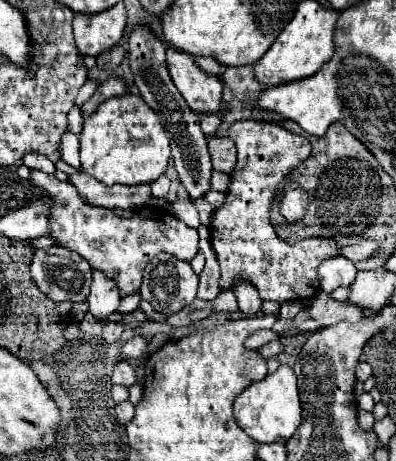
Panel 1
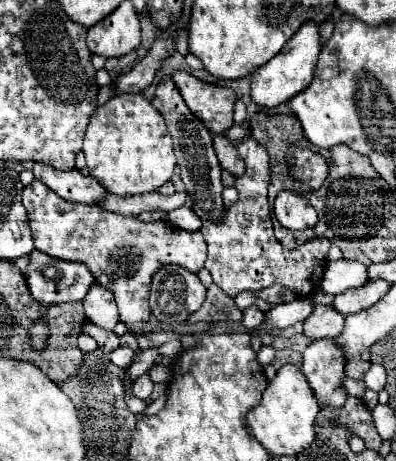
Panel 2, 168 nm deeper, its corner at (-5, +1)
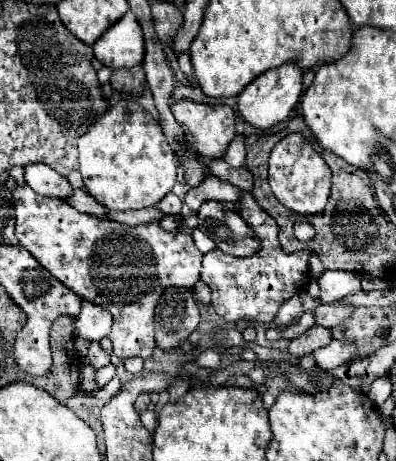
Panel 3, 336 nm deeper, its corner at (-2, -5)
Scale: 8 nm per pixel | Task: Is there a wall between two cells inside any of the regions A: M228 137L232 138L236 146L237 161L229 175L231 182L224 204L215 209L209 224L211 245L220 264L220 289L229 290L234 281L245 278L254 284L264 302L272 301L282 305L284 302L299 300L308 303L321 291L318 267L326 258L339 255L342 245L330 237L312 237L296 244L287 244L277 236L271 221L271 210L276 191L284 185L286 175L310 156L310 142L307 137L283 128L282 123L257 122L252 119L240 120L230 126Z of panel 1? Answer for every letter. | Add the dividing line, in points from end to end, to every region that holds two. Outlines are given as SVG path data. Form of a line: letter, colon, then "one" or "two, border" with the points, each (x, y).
A: one

